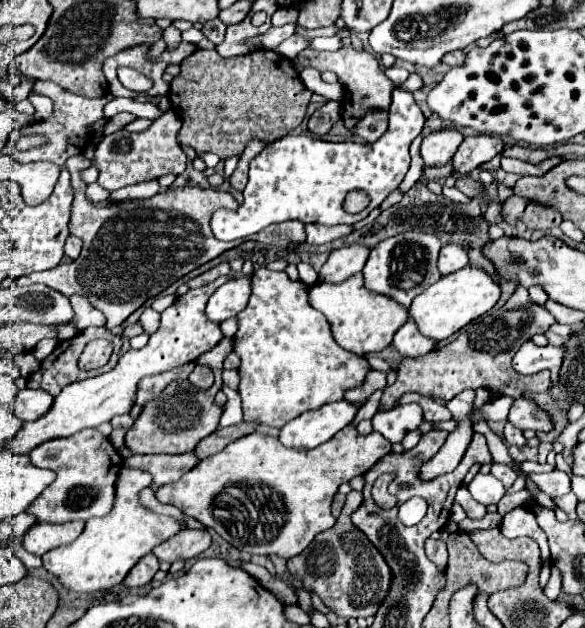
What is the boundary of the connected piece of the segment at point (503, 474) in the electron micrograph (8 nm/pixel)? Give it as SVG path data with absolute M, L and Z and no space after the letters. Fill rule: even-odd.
M495 463L495 465L493 465L491 475L495 475L497 479L501 479L501 481L503 481L503 485L505 485L507 489L509 489L509 487L515 483L515 479L517 479L517 473L513 471L513 467L511 467L511 465L499 465L499 463Z

